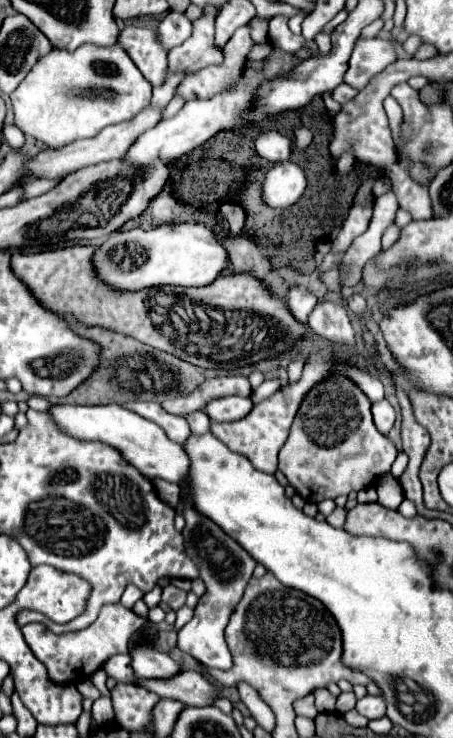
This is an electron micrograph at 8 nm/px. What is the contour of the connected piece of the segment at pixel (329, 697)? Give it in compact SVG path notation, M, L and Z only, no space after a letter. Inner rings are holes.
M327 688L315 690L313 696L315 696L315 706L319 712L335 712L335 700L337 698Z

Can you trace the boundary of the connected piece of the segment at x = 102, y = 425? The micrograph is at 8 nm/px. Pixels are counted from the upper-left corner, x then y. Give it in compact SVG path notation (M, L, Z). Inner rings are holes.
M51 404L49 416L59 428L59 432L75 438L75 440L89 440L89 442L103 442L123 454L123 458L135 466L145 478L163 478L167 482L183 482L189 472L189 458L181 444L169 440L161 426L143 416L119 406L71 406L71 404Z

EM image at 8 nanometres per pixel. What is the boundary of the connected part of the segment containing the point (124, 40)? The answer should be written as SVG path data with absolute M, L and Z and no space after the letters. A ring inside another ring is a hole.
M127 26L121 32L119 44L127 50L141 74L153 84L159 86L167 76L167 52L155 38L155 26Z

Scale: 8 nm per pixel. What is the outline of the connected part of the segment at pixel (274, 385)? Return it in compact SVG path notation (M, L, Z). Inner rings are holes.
M275 378L270 381L264 381L259 387L257 387L251 395L252 402L258 404L264 399L273 395L279 389L279 379Z

